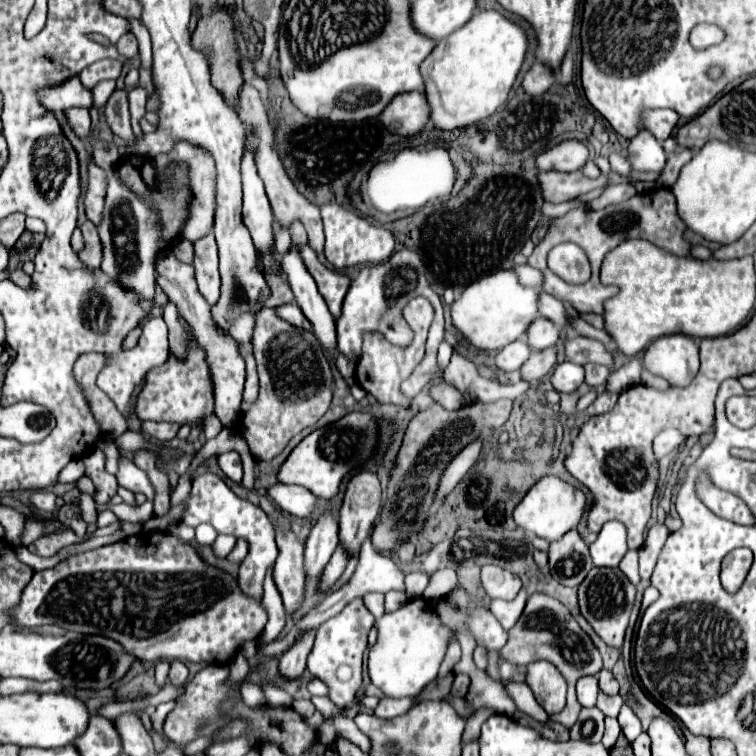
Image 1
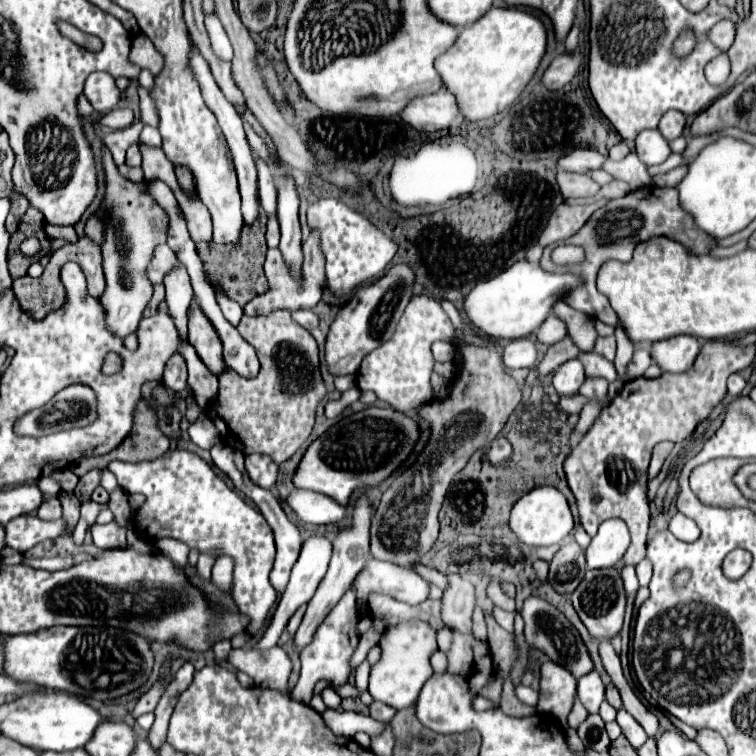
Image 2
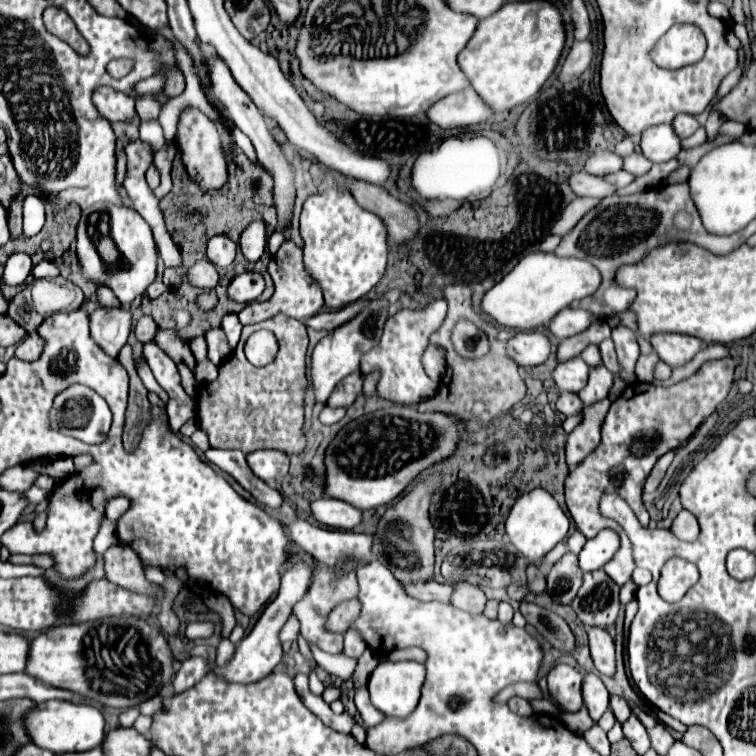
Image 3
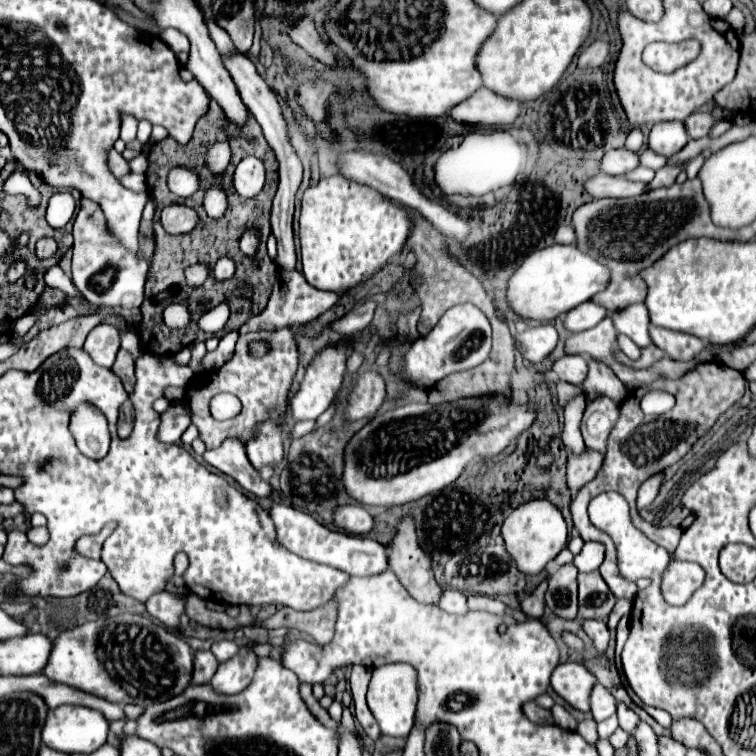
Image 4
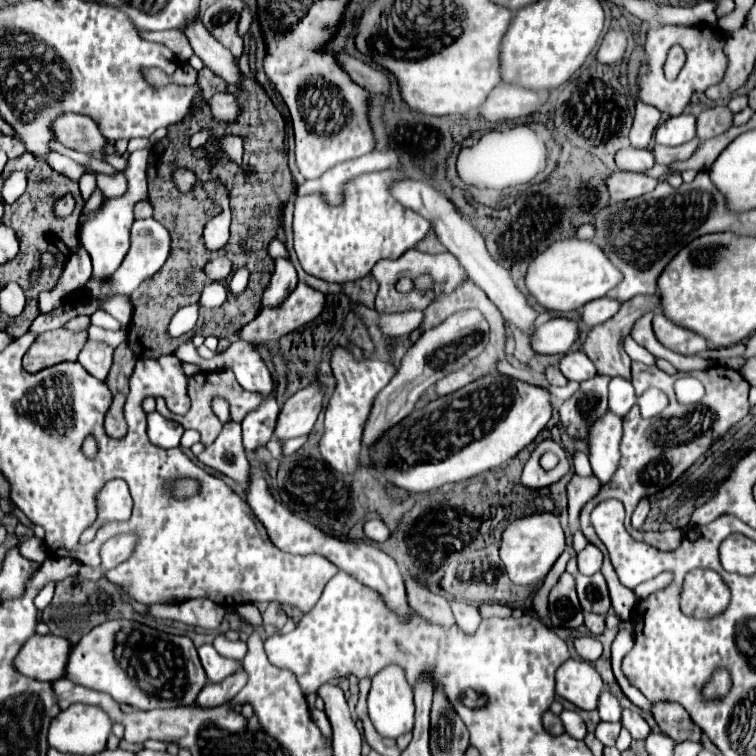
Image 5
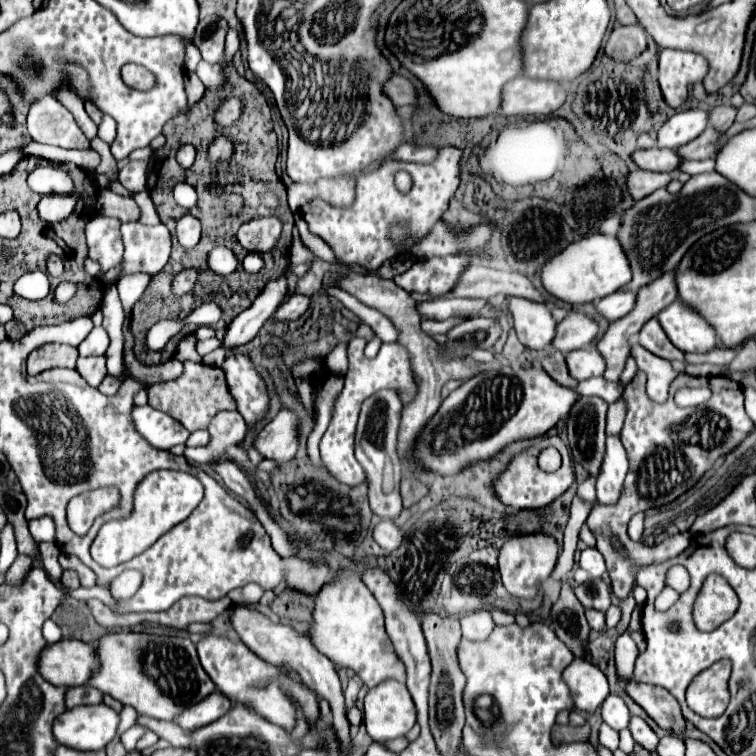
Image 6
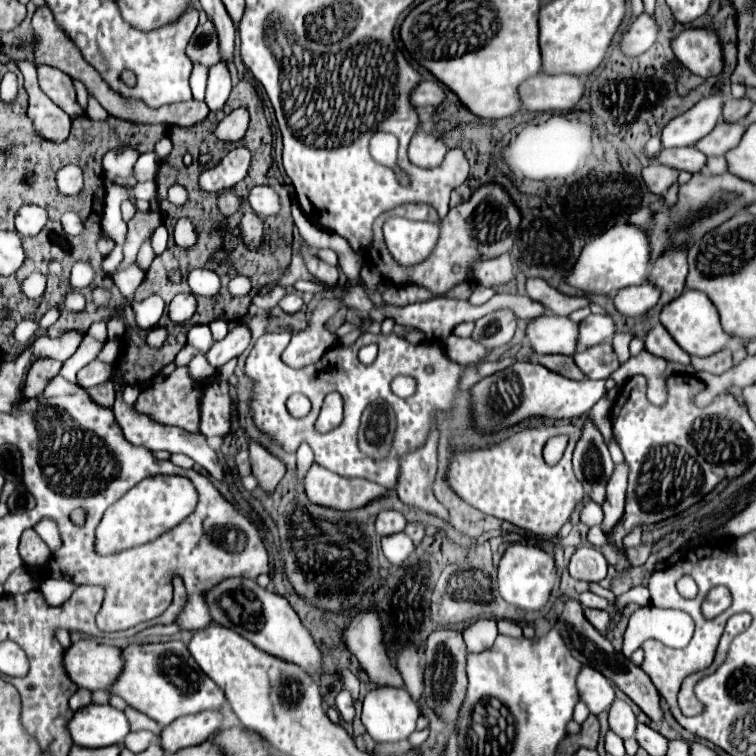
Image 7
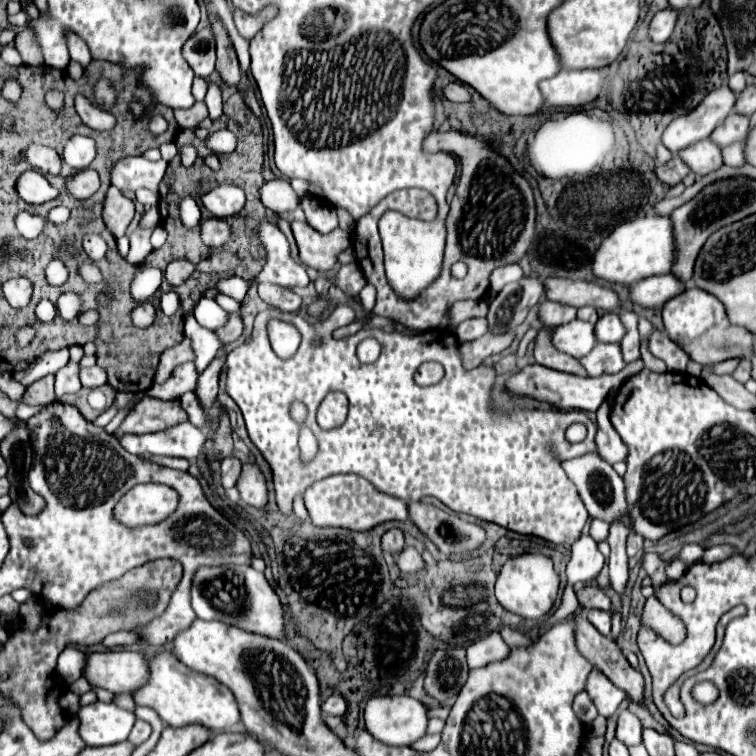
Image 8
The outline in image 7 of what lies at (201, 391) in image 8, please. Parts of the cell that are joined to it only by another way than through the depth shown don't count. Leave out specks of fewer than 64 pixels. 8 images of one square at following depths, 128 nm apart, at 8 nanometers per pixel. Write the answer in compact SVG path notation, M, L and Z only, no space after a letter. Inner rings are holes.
M236 322L236 326L232 330L228 330L228 334L214 342L212 348L206 352L206 358L210 364L214 364L216 368L218 366L224 366L228 360L240 356L248 346L250 346L250 328L246 322Z

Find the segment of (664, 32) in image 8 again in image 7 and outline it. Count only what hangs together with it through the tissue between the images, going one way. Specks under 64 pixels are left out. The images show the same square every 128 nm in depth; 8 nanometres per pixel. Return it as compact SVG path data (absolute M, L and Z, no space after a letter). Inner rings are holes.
M640 14L630 24L630 28L622 34L618 42L618 50L624 56L640 56L656 42L656 34L658 34L656 20L650 18L648 14Z

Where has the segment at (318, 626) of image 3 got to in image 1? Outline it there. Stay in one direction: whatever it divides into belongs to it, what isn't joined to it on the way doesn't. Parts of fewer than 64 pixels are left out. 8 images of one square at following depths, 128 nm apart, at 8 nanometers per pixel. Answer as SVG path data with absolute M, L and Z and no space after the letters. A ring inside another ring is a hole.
M356 598L348 602L338 616L330 618L316 630L316 640L308 654L308 670L328 686L328 698L340 708L348 708L362 686L362 656L372 624L374 616L368 612L364 602Z

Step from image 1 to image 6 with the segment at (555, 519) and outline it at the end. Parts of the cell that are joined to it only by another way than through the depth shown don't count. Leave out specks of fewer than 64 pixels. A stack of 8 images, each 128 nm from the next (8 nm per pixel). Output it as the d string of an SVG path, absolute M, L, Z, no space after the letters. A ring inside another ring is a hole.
M534 532L534 534L512 536L500 548L498 566L500 566L500 574L502 574L502 582L504 582L506 590L516 598L530 600L538 594L540 582L552 574L556 560L558 560L558 542L554 540L554 536L544 534L544 532Z

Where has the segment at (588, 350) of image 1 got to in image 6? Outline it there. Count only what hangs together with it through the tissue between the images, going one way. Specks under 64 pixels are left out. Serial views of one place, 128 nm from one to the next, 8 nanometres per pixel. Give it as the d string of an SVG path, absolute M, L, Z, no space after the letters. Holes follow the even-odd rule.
M606 436L604 462L596 476L598 502L614 504L624 488L626 474L628 474L628 458L620 442L620 436Z

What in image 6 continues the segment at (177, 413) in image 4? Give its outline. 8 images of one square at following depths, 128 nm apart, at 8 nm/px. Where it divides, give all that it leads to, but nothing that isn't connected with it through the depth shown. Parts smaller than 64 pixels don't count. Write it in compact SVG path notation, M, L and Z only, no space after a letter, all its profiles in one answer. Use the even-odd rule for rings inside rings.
M136 406L132 410L132 420L136 424L136 430L154 446L160 450L170 450L176 444L186 444L188 430L172 420L168 414L154 410L150 406Z

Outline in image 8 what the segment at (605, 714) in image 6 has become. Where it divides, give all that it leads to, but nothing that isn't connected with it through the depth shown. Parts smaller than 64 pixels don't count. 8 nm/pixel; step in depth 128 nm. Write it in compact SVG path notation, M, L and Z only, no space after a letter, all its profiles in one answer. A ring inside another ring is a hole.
M630 710L620 712L618 726L616 726L616 738L624 742L626 746L634 746L642 742L642 724Z

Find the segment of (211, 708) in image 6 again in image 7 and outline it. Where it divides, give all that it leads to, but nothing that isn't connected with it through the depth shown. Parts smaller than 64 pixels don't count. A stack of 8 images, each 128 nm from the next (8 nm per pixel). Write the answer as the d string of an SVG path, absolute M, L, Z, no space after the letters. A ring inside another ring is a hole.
M204 710L198 714L188 714L182 718L176 718L172 724L168 724L162 730L160 742L168 754L186 748L186 746L196 746L208 740L222 722L222 712L220 710Z

